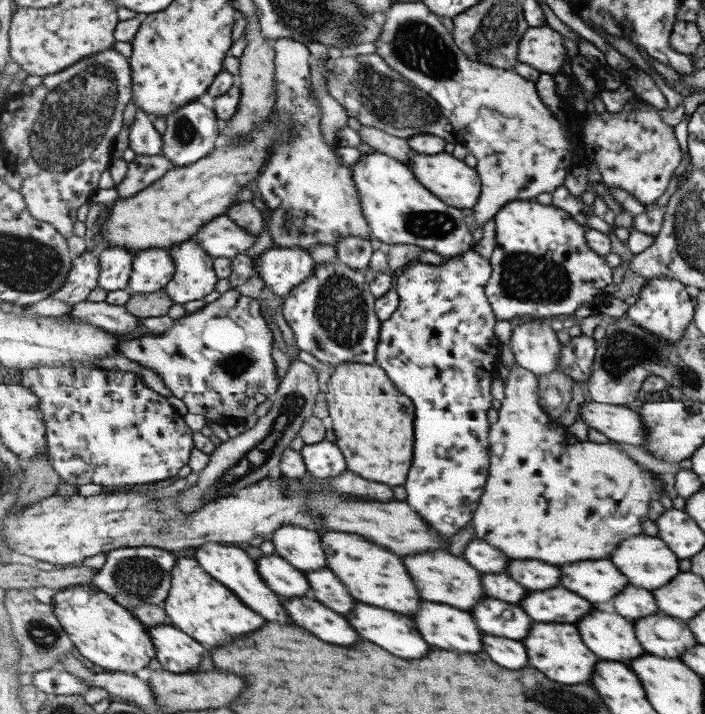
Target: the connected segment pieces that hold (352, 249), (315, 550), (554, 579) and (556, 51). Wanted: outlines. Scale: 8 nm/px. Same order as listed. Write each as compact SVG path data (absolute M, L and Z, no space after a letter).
M355 235L344 236L337 240L335 250L337 260L360 271L370 266L375 252L370 239Z
M287 523L275 530L274 534L271 541L277 555L297 569L309 573L329 568L327 550L323 549L323 536L320 532Z
M513 560L509 562L509 574L529 590L555 588L561 582L561 570L541 560Z
M530 26L518 46L519 61L536 69L539 74L565 75L563 64L571 64L573 60L567 56L563 38L548 26Z

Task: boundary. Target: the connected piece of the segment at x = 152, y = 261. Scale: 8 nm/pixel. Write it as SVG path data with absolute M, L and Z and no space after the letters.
M147 249L133 253L129 288L132 294L164 289L173 280L176 264L170 249Z

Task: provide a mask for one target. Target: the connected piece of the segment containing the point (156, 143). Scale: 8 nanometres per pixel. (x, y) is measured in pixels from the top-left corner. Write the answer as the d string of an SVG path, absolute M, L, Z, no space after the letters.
M138 110L135 115L135 122L130 130L130 149L138 155L155 156L161 155L163 146L163 135L157 132L153 126L151 116Z

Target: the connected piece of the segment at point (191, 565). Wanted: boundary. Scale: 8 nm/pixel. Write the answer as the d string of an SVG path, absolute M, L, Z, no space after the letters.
M192 556L179 557L179 564L173 572L170 594L163 608L171 624L190 634L201 644L221 646L227 638L251 634L265 624L265 617L246 606L227 585L215 580Z

